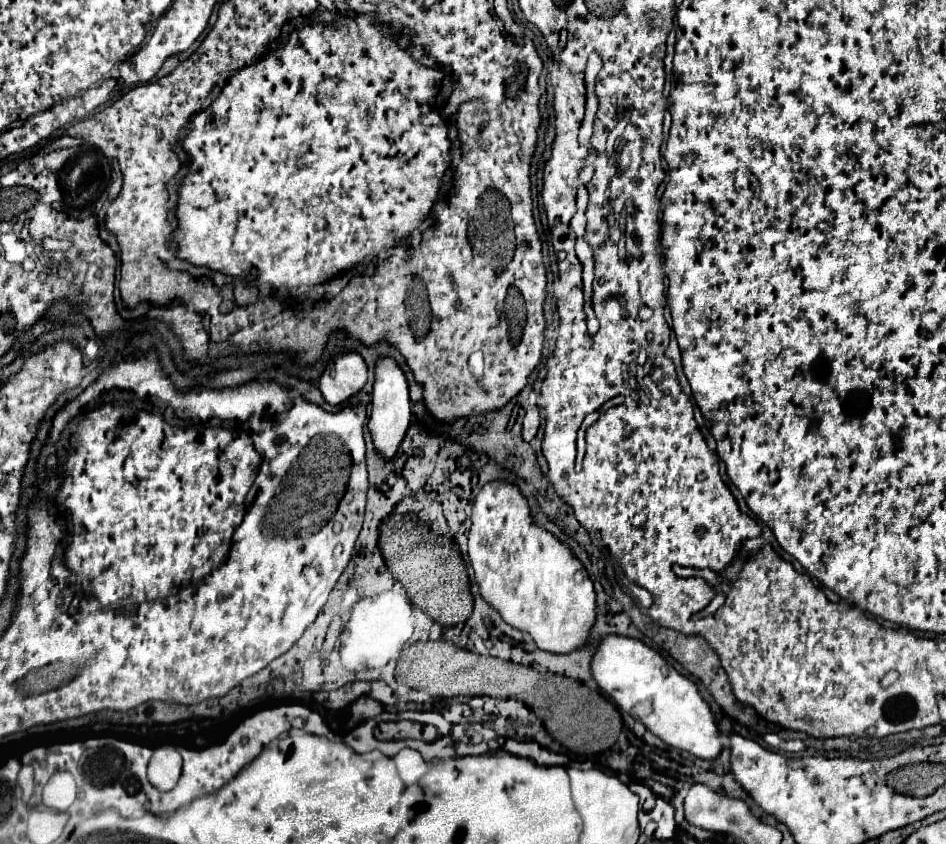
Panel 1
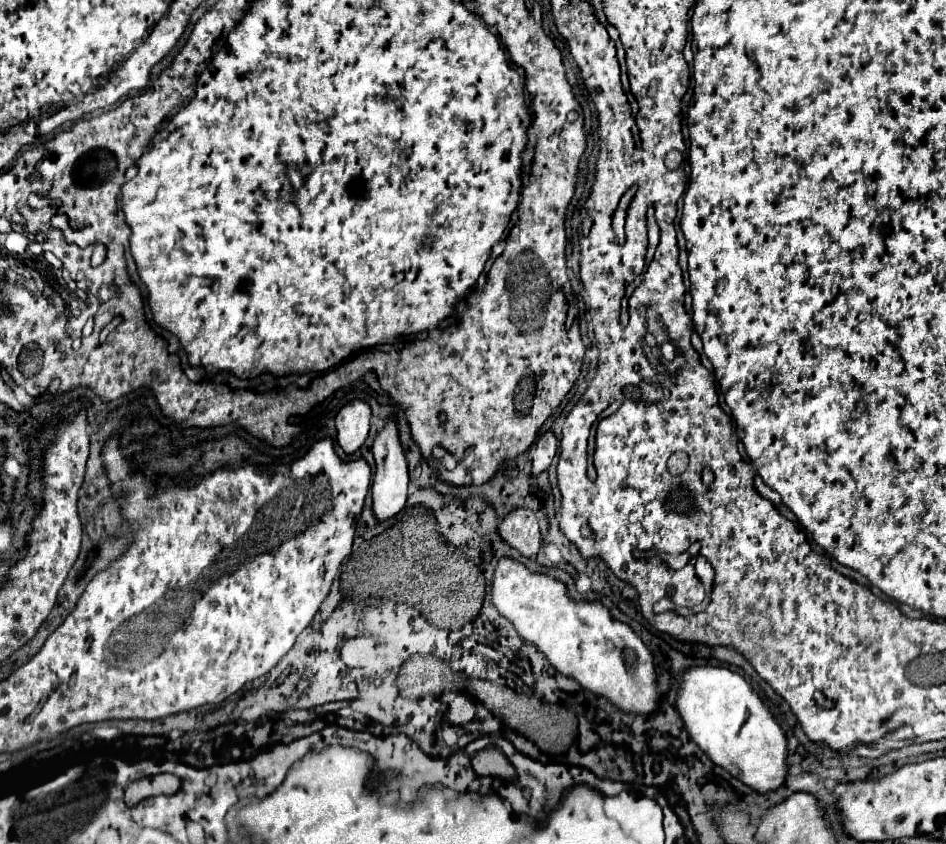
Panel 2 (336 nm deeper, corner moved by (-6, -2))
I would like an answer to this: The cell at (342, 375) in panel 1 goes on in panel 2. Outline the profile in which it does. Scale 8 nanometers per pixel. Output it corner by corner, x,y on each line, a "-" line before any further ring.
364,401
348,403
336,415
336,429
338,429
338,443
346,455
356,453
370,431
370,407

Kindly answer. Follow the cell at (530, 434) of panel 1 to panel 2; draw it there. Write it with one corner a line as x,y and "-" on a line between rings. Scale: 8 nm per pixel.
552,431
542,433
534,445
534,459
532,459
532,477
538,477
542,471
546,471
556,455
556,437

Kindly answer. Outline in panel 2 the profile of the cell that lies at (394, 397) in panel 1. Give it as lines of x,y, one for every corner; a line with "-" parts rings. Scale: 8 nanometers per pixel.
386,421
384,429
374,439
372,451
376,459
376,471
372,479
372,513
376,521
382,523
396,517
406,507
406,501
408,501
408,467
406,467
406,457
404,457
394,421

